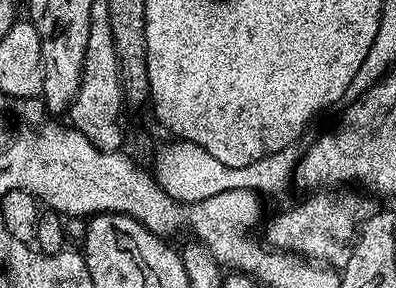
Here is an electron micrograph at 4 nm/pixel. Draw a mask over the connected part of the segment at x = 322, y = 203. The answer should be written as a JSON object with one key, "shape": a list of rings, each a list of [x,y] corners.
{"shape":[[[324,188],[321,189],[319,192],[312,192],[307,195],[308,199],[305,200],[305,202],[300,202],[297,204],[297,206],[292,206],[289,208],[289,210],[284,210],[281,212],[281,214],[276,214],[273,216],[272,219],[267,222],[266,225],[263,227],[264,230],[264,238],[263,241],[267,243],[269,247],[275,248],[277,250],[283,250],[285,252],[291,252],[301,258],[307,258],[308,261],[314,262],[317,264],[323,264],[329,268],[342,268],[346,264],[346,260],[350,260],[350,252],[352,251],[352,244],[353,239],[355,239],[357,230],[360,229],[360,223],[364,222],[374,213],[374,206],[371,206],[370,203],[367,202],[366,199],[363,198],[365,195],[363,193],[360,194],[336,194],[340,192],[333,192],[331,189]]]}

